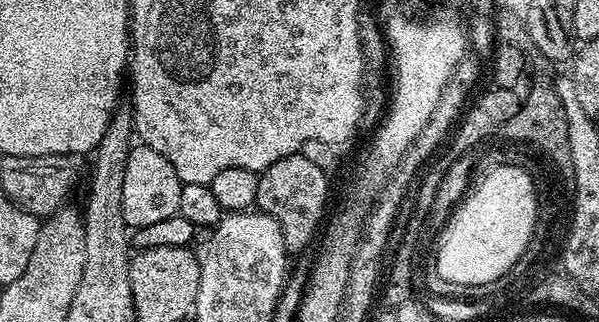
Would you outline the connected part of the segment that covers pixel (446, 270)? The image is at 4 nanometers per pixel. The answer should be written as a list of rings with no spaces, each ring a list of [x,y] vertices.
[[[501,168],[501,172],[493,172],[489,175],[489,180],[484,180],[481,188],[477,188],[477,196],[462,200],[453,208],[447,226],[442,230],[440,253],[435,257],[435,269],[444,279],[461,283],[465,288],[495,283],[498,278],[511,271],[523,254],[527,241],[533,235],[538,207],[533,188],[529,188],[529,180],[525,180],[521,172],[513,172],[513,168]]]

